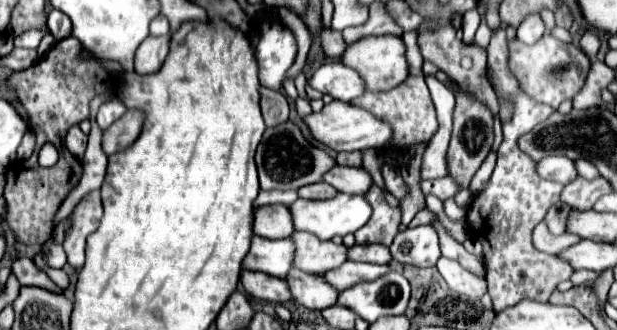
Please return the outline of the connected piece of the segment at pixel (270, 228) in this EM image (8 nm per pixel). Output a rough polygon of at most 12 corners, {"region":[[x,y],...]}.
{"region":[[287,205],[255,209],[255,235],[285,239],[295,231]]}

